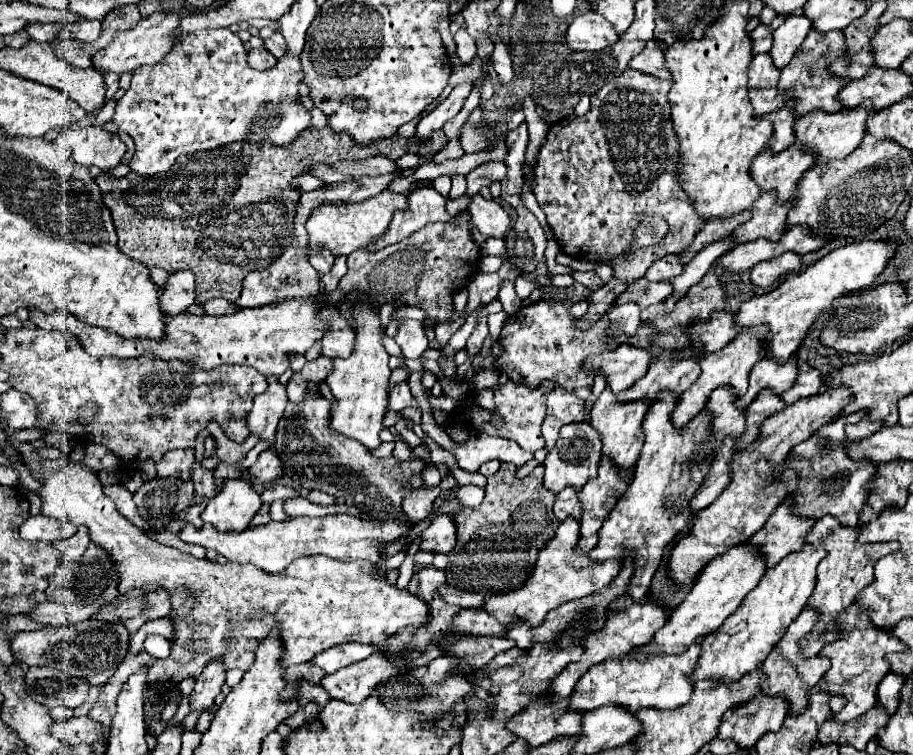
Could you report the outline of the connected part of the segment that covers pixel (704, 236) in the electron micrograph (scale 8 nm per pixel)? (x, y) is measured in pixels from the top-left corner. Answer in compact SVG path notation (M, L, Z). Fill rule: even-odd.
M746 210L742 214L734 214L734 218L722 218L722 222L706 222L704 228L696 234L694 242L686 250L682 250L682 262L684 264L690 262L694 258L694 254L700 252L710 242L718 242L720 238L730 236L730 232L734 232L748 216L750 216L750 210Z

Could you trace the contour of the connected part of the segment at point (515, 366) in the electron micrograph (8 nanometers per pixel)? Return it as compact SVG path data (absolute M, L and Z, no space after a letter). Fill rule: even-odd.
M540 300L536 304L524 306L520 312L508 316L498 344L504 348L504 354L496 360L496 368L506 372L512 382L524 386L538 386L540 380L556 380L566 390L574 390L580 400L588 402L592 396L594 374L590 370L582 370L582 362L588 356L604 354L618 348L628 338L610 338L608 328L610 320L606 314L596 320L588 330L578 328L578 318L572 318L564 304L556 300Z

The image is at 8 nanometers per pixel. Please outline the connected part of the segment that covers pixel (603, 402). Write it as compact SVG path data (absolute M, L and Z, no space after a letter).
M606 386L592 408L594 408L594 414L590 410L590 416L592 416L590 424L602 436L602 444L604 444L602 452L610 456L622 468L634 466L634 462L638 460L640 448L642 448L642 422L646 418L650 404L648 402L618 402L616 394L610 390L610 386Z

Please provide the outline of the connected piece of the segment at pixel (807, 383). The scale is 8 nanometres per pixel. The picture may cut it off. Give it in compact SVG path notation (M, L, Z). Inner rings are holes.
M798 360L798 368L800 368L800 376L798 376L796 384L790 390L782 392L782 400L786 404L794 404L800 398L814 396L814 394L818 394L824 388L822 386L822 378L824 378L822 372L818 372L816 368L808 366L804 360Z

